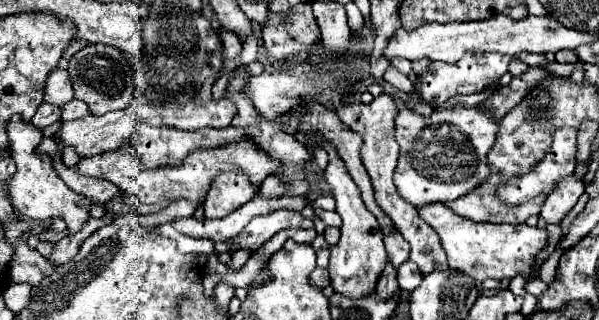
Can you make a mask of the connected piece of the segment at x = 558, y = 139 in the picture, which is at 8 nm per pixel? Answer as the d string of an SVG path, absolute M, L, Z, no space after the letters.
M558 128L554 132L554 138L552 138L552 146L548 148L548 152L544 154L544 158L532 168L532 172L524 174L524 176L516 176L516 178L510 178L508 182L500 184L498 186L498 192L496 192L496 198L508 206L518 206L518 204L524 204L540 194L548 196L556 190L556 186L560 184L560 180L568 178L574 174L574 168L576 168L576 134L578 130L572 130L572 128Z

